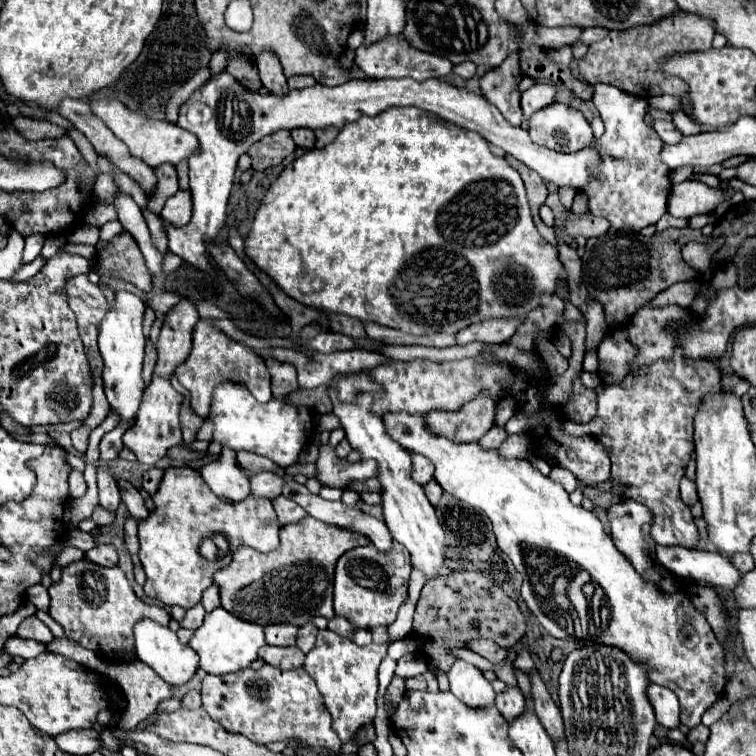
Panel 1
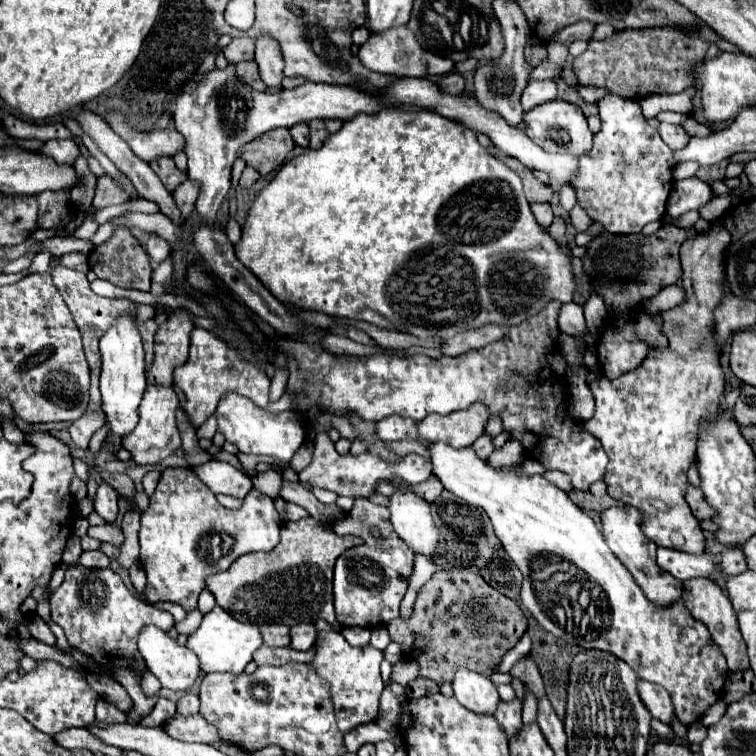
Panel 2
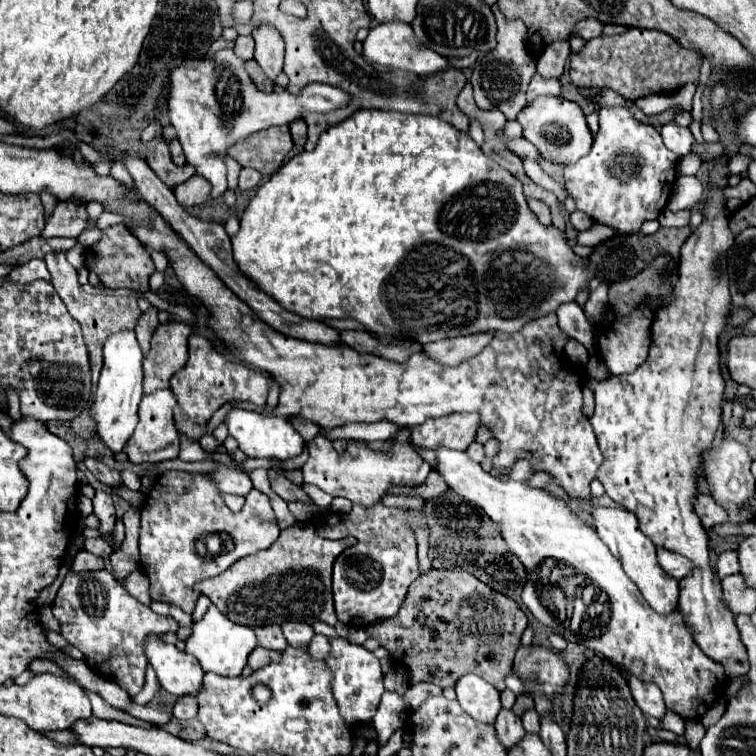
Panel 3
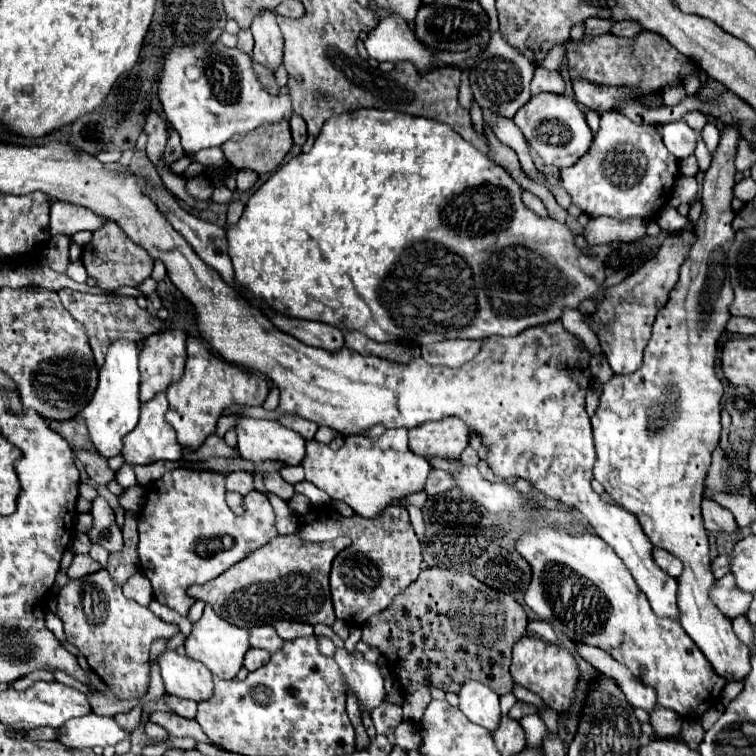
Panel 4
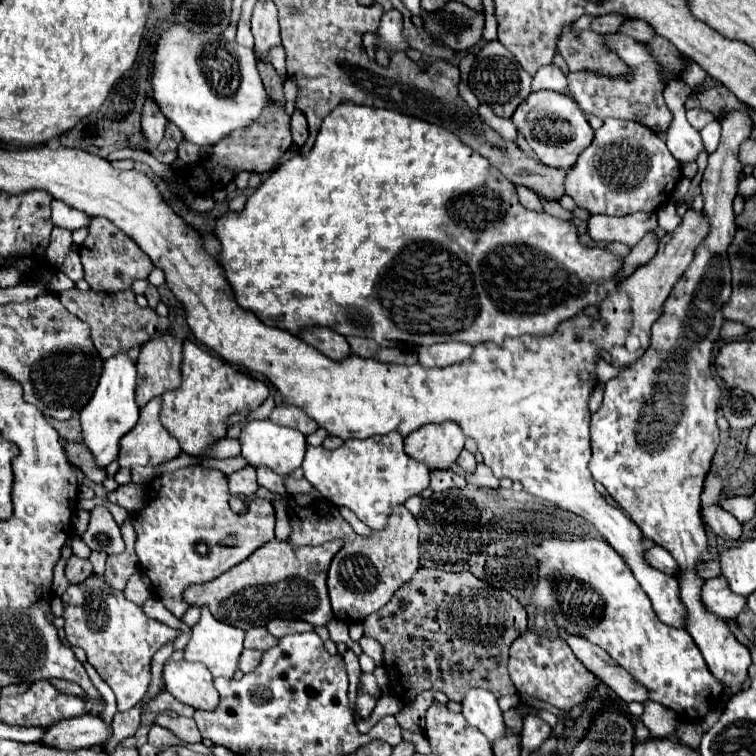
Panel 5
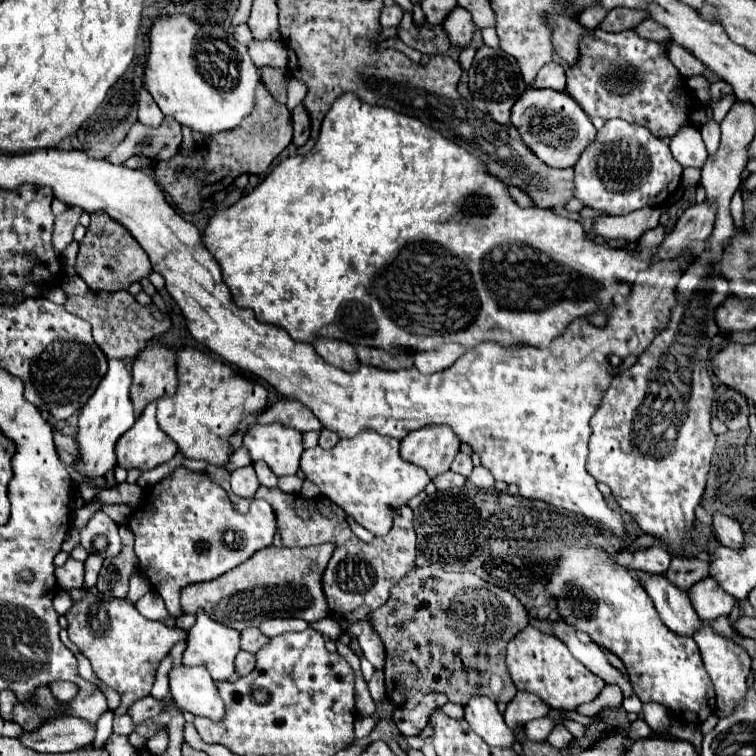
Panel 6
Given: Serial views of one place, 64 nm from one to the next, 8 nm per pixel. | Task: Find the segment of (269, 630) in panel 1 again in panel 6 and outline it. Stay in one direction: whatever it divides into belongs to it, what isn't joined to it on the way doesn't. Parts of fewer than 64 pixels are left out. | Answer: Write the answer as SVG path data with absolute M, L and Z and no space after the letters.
M244 628L240 634L240 648L252 654L256 654L266 642L268 638L262 632L258 632L258 628Z

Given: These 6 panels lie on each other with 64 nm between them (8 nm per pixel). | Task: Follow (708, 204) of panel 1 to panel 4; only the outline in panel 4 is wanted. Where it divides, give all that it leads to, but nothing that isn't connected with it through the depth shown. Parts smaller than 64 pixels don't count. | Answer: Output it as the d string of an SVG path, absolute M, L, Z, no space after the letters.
M680 176L676 180L676 188L672 192L672 198L670 198L670 206L678 208L680 204L690 204L694 200L698 192L698 182L696 178L688 178L688 176Z

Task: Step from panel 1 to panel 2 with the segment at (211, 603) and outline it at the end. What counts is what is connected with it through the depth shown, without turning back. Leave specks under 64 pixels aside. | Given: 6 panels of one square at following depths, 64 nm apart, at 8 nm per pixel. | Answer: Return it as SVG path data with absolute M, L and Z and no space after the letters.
M204 590L204 592L200 594L200 600L198 600L198 610L200 610L202 614L208 614L214 606L216 606L214 596L212 596L208 590Z

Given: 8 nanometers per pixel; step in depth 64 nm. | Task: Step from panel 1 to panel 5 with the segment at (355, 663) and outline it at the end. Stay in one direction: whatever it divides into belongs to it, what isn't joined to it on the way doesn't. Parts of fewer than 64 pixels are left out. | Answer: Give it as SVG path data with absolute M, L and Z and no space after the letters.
M362 674L362 676L360 676L360 682L362 682L364 690L366 690L372 698L380 698L380 692L378 692L378 686L376 686L376 680L374 680L374 674Z

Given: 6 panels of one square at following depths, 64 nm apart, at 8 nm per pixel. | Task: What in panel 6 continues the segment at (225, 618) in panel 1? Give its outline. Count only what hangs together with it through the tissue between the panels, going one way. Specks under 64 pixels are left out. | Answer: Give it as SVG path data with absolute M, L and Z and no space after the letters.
M196 612L196 624L188 630L184 666L204 666L220 682L234 674L234 658L240 652L240 632L216 624L204 612Z

